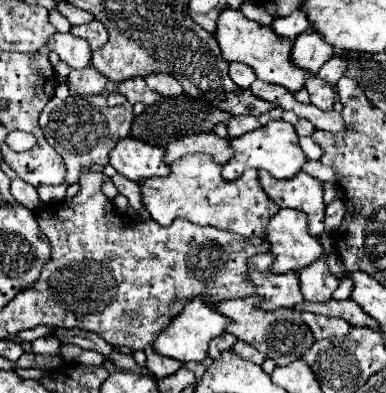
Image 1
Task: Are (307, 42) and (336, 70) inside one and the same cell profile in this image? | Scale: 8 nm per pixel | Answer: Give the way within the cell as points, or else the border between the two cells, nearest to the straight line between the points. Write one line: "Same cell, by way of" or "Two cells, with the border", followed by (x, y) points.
Two cells, with the border (318, 74), (318, 71), (324, 66), (324, 63), (326, 63), (326, 61), (329, 61), (336, 53)

